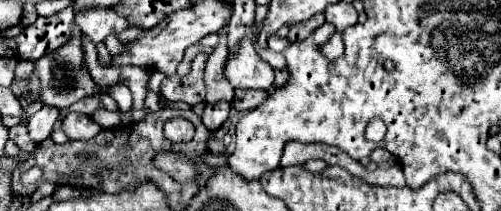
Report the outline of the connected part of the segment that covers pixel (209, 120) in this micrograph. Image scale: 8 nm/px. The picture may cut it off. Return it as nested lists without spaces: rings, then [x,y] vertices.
[[[219,101],[219,103],[207,103],[207,107],[205,107],[205,111],[203,111],[203,125],[211,131],[211,133],[215,133],[225,121],[227,121],[227,117],[229,117],[229,109],[231,109],[231,105],[227,103],[227,101]]]

